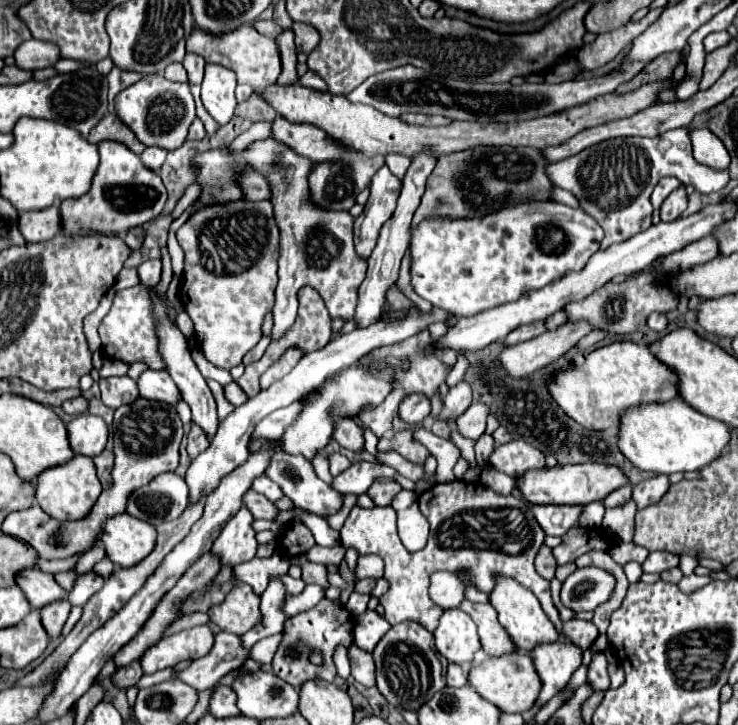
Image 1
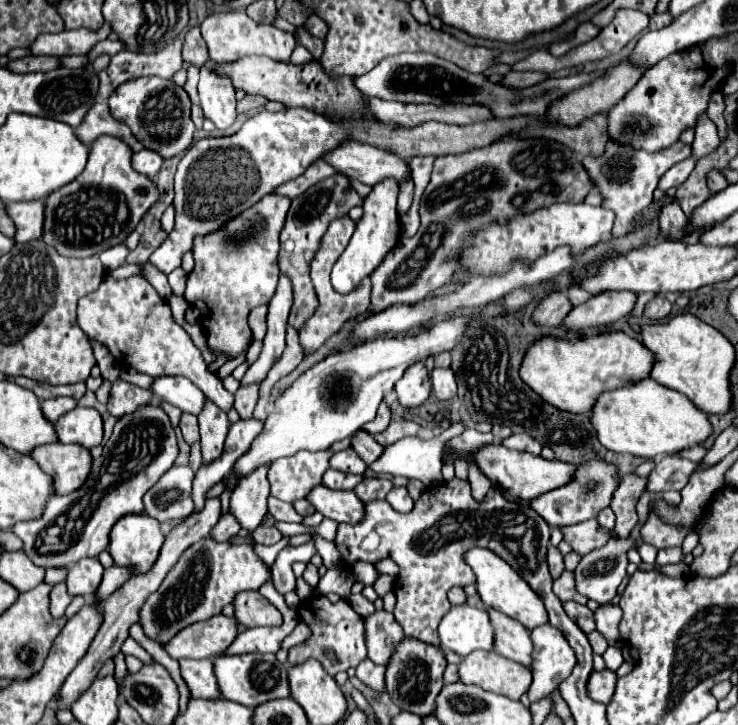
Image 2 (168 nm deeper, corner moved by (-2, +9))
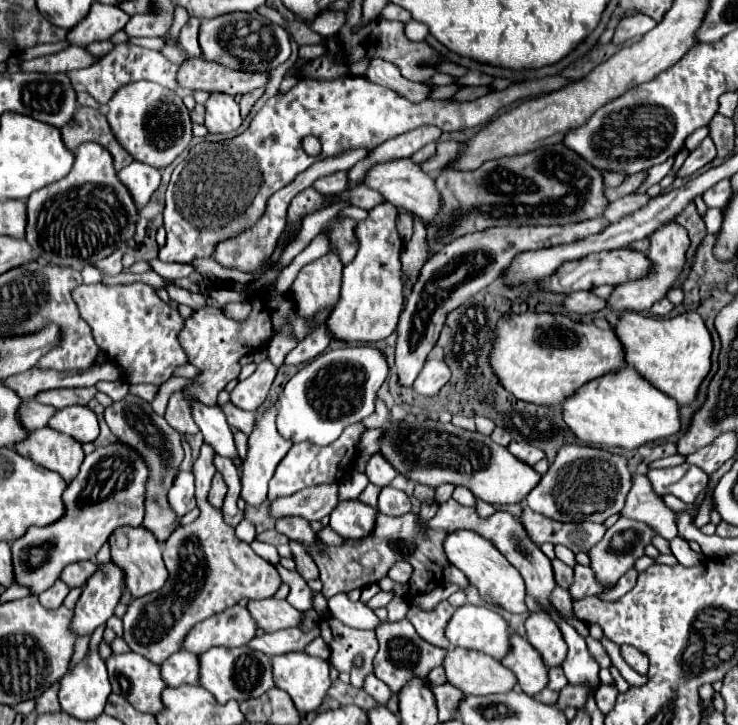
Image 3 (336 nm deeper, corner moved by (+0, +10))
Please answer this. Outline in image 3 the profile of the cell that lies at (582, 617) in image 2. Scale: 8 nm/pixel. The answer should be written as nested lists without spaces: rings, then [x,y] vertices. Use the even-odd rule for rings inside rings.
[[[554,587],[554,591],[550,593],[550,603],[552,603],[558,611],[562,611],[562,613],[566,613],[566,615],[572,615],[572,609],[570,609],[572,597],[570,597],[570,593],[564,591],[562,587]]]

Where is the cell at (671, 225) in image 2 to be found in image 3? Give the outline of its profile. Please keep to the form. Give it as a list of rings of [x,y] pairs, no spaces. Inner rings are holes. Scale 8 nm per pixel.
[[[668,223],[662,225],[658,231],[652,233],[650,237],[650,251],[648,251],[648,259],[650,259],[650,269],[646,277],[622,283],[614,289],[614,293],[608,297],[608,305],[614,309],[622,309],[622,311],[646,311],[650,309],[658,299],[666,297],[666,293],[674,287],[674,283],[678,281],[684,263],[686,263],[686,251],[690,247],[690,239],[684,227],[676,225],[676,223]]]

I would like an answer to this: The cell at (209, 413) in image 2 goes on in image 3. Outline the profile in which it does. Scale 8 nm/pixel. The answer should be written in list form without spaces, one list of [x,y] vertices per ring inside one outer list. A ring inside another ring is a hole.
[[[202,445],[200,457],[192,469],[196,477],[196,503],[200,509],[198,519],[176,529],[164,543],[162,555],[166,567],[170,569],[170,581],[166,581],[158,593],[134,599],[122,617],[122,637],[130,651],[146,657],[154,665],[160,665],[166,657],[180,651],[186,633],[202,619],[212,617],[214,613],[232,607],[242,599],[274,597],[282,583],[276,567],[256,555],[248,543],[240,541],[234,535],[234,527],[224,521],[222,509],[216,509],[208,503],[210,481],[216,473],[212,457],[214,451],[210,445]]]

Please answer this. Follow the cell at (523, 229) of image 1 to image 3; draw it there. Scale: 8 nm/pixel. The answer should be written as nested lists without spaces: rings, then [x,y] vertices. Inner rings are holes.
[[[632,193],[632,195],[624,195],[616,201],[612,201],[608,207],[606,207],[606,213],[604,217],[610,221],[610,223],[616,223],[618,219],[642,209],[646,203],[650,201],[650,195],[648,193]]]

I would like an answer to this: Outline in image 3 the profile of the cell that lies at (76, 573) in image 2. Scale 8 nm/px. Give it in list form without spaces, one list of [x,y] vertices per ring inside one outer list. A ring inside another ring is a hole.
[[[76,561],[76,563],[70,563],[62,571],[60,579],[68,587],[82,587],[90,579],[90,575],[94,573],[94,569],[96,569],[96,563],[92,563],[92,561]]]

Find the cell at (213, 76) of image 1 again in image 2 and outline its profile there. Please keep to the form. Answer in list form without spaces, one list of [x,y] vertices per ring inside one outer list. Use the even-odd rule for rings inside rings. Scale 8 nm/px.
[[[200,68],[200,106],[204,116],[210,118],[218,130],[226,130],[236,120],[236,96],[234,86],[228,76],[220,76],[214,68]]]

